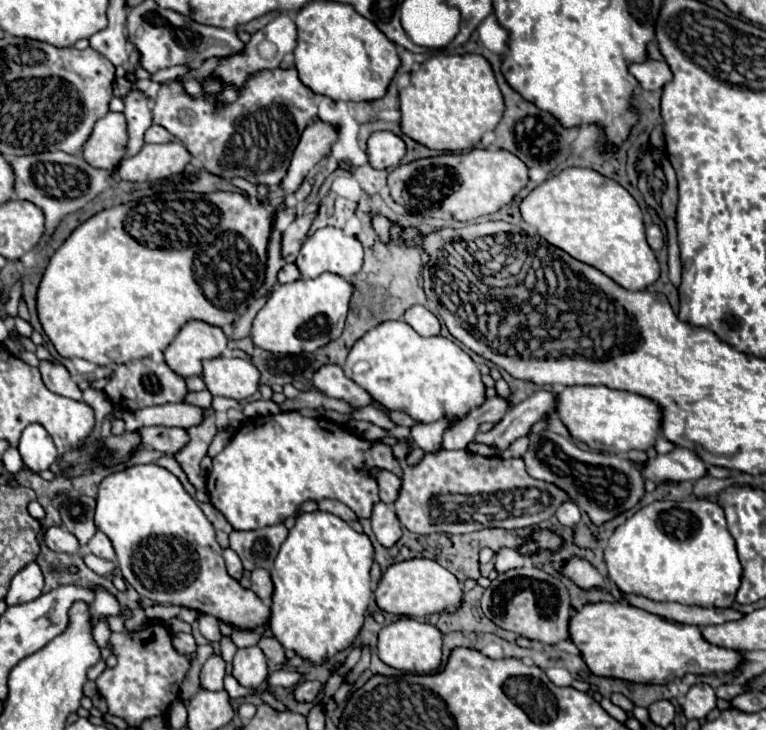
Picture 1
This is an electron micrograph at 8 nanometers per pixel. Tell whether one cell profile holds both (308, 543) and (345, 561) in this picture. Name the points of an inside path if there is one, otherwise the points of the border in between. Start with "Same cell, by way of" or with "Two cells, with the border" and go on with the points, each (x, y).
Same cell, by way of (327, 551)

